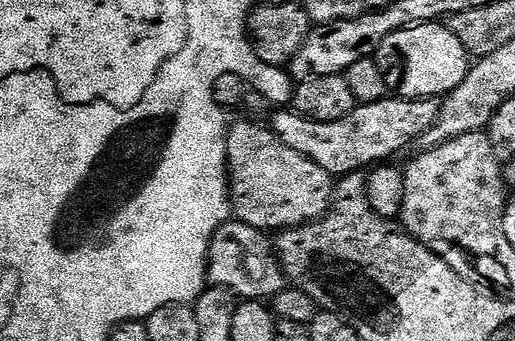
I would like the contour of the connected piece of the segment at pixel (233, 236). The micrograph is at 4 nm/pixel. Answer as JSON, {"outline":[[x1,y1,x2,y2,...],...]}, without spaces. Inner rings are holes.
{"outline":[[232,219,215,231,216,238,213,241,211,238,210,248,206,253,206,277,211,284,213,281,224,289,233,289,240,299,272,299,277,293,284,292,285,270,278,261,276,266,276,261,272,258,272,249,264,242,265,234,261,230]]}

